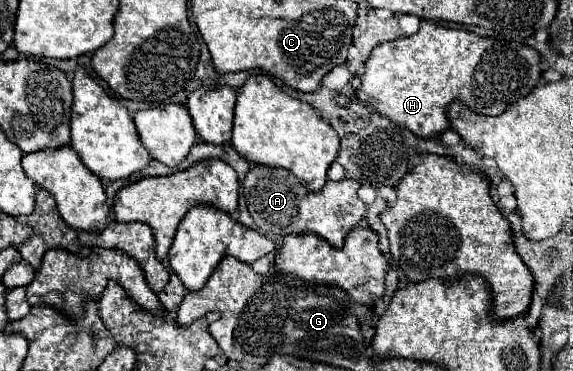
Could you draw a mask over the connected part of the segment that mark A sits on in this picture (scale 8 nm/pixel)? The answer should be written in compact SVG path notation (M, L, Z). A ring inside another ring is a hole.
M255 164L245 180L243 180L243 196L247 200L247 208L255 224L267 236L287 236L293 232L311 232L325 238L333 248L341 248L347 232L357 226L365 218L365 202L357 196L359 190L357 180L341 180L341 182L327 182L323 190L311 192L307 190L301 180L279 166L265 166Z

